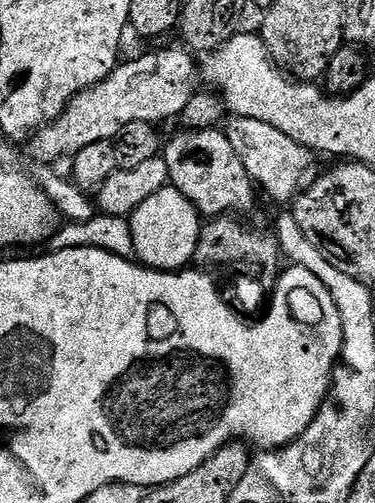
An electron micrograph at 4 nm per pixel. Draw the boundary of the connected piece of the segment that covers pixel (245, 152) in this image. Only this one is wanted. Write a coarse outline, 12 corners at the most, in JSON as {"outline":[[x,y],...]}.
{"outline":[[234,116],[224,131],[251,180],[293,201],[315,153],[288,134]]}

